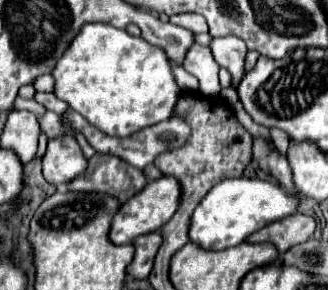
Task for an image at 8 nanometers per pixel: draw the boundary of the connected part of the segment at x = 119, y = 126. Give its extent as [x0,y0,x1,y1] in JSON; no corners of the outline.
[51,22,181,136]

